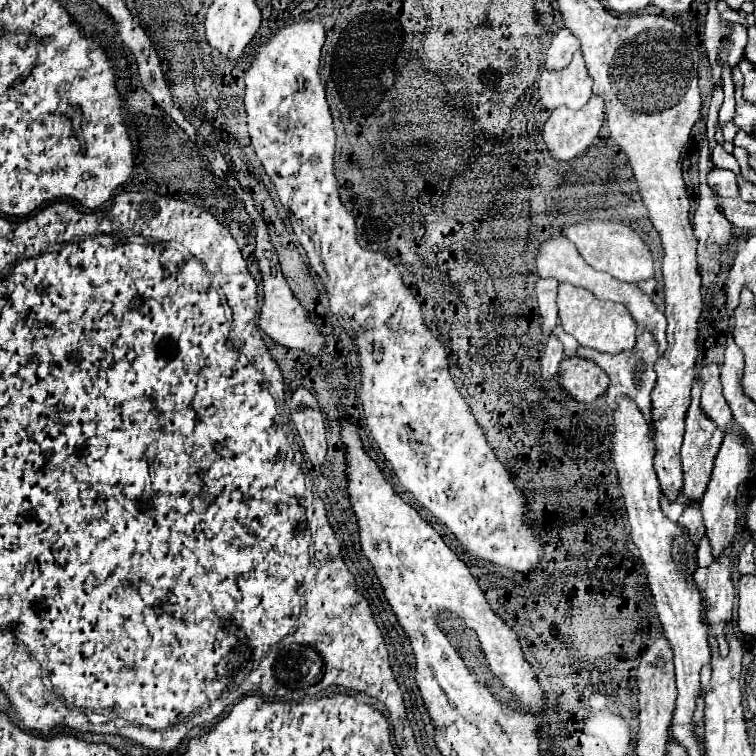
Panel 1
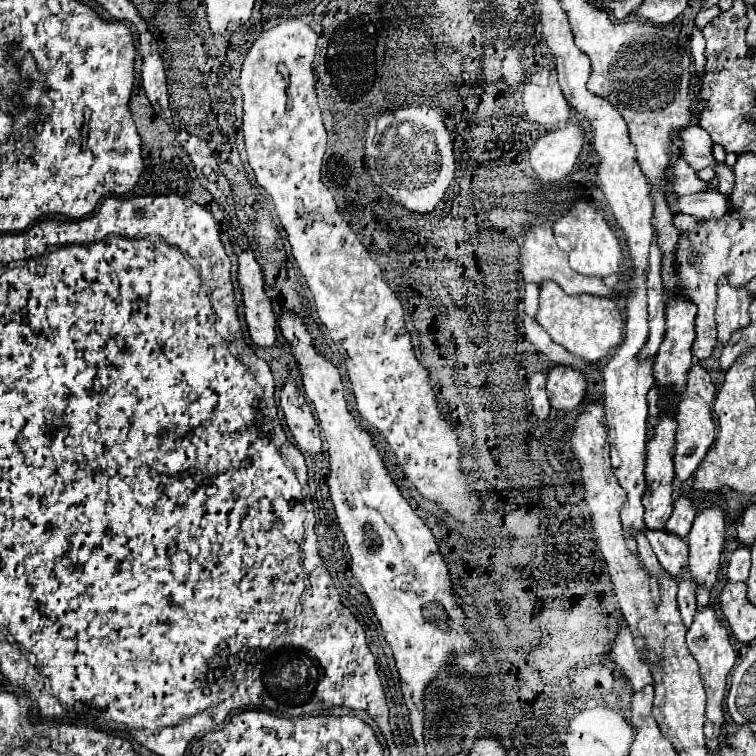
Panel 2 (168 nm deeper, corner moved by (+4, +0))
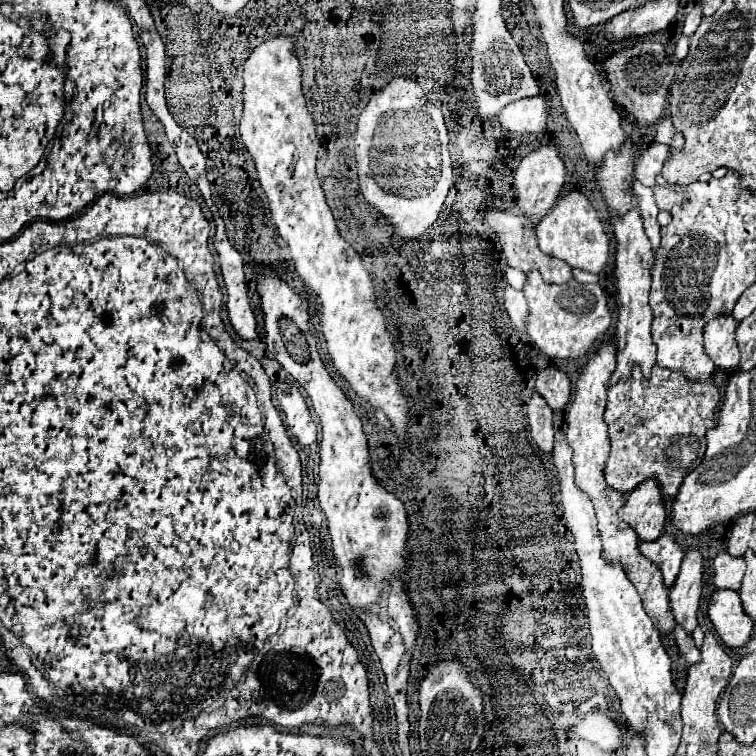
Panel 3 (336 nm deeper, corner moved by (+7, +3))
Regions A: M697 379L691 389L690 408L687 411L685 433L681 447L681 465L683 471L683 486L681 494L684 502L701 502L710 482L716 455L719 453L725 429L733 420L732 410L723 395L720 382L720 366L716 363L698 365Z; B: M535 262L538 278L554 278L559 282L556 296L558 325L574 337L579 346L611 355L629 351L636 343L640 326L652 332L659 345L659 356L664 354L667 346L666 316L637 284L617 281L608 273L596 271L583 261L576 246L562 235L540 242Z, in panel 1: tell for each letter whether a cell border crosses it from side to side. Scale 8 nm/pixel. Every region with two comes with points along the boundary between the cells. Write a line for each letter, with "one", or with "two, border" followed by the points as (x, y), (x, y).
A: two, border (697, 377), (700, 382), (698, 402), (700, 409), (717, 428), (723, 431)
B: two, border (559, 282), (564, 281), (577, 287), (585, 288), (597, 298), (619, 302), (638, 326)

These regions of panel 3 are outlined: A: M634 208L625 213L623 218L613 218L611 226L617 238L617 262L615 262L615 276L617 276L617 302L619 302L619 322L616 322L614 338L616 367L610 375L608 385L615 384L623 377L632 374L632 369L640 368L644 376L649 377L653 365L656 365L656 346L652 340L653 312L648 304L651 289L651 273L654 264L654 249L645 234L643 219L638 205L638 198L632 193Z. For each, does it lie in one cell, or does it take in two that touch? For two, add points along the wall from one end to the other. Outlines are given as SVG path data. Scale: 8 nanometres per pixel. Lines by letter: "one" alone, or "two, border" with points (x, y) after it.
A: one

